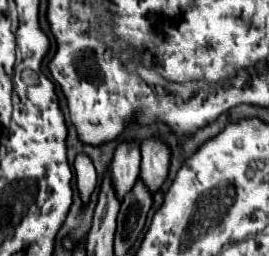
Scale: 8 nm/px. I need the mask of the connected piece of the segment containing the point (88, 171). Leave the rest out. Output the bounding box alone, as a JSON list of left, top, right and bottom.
[75,154,97,206]

